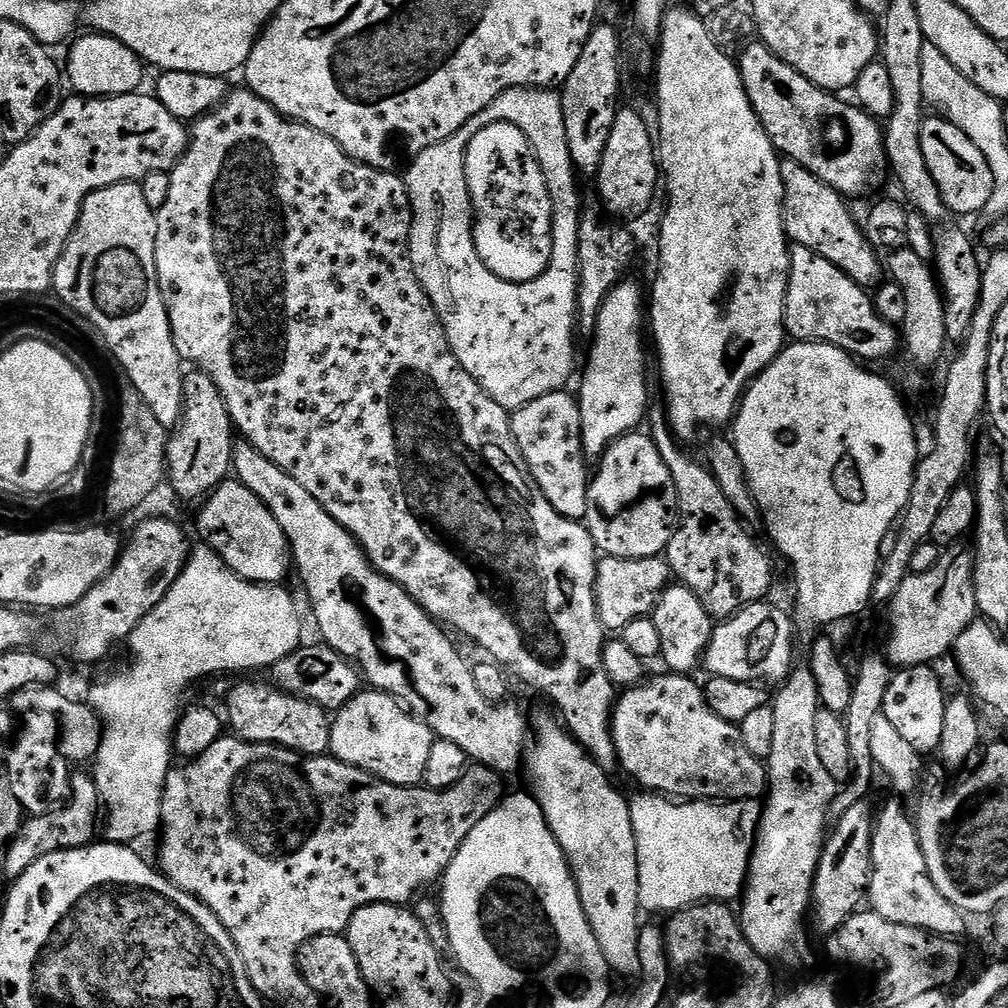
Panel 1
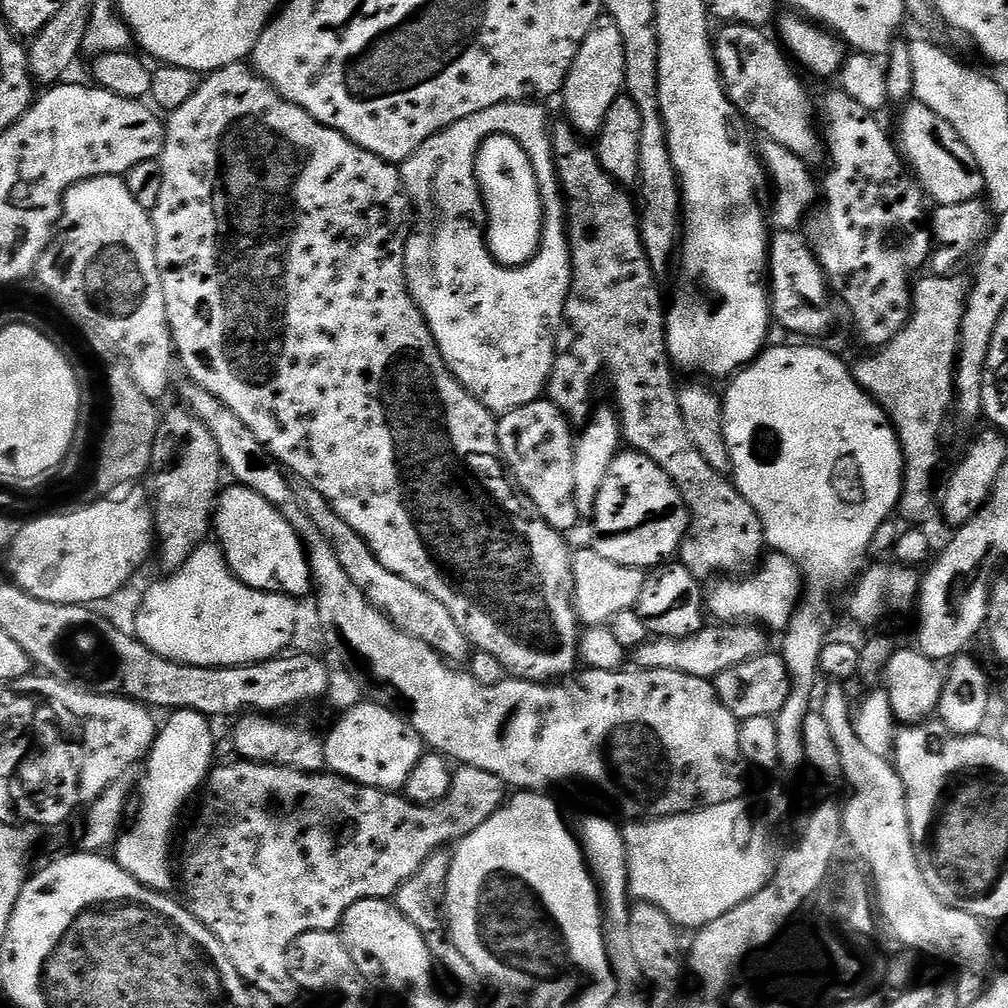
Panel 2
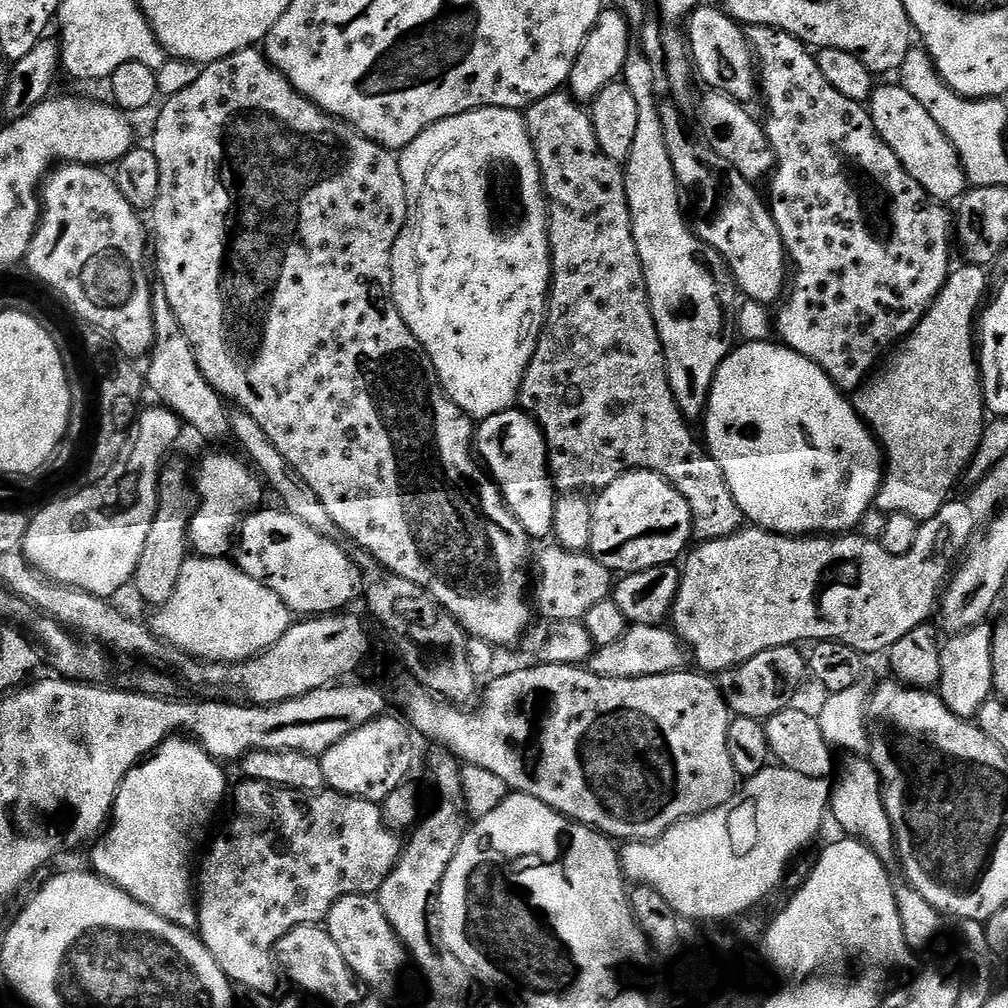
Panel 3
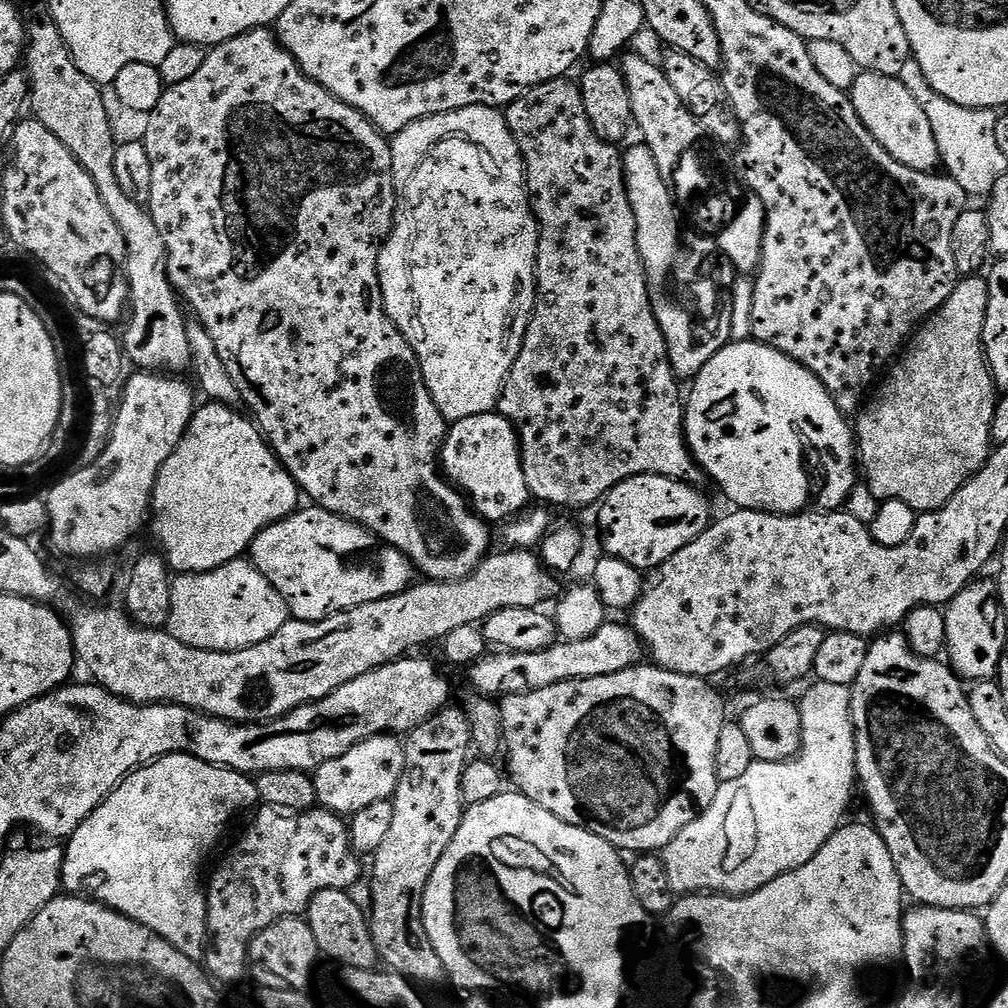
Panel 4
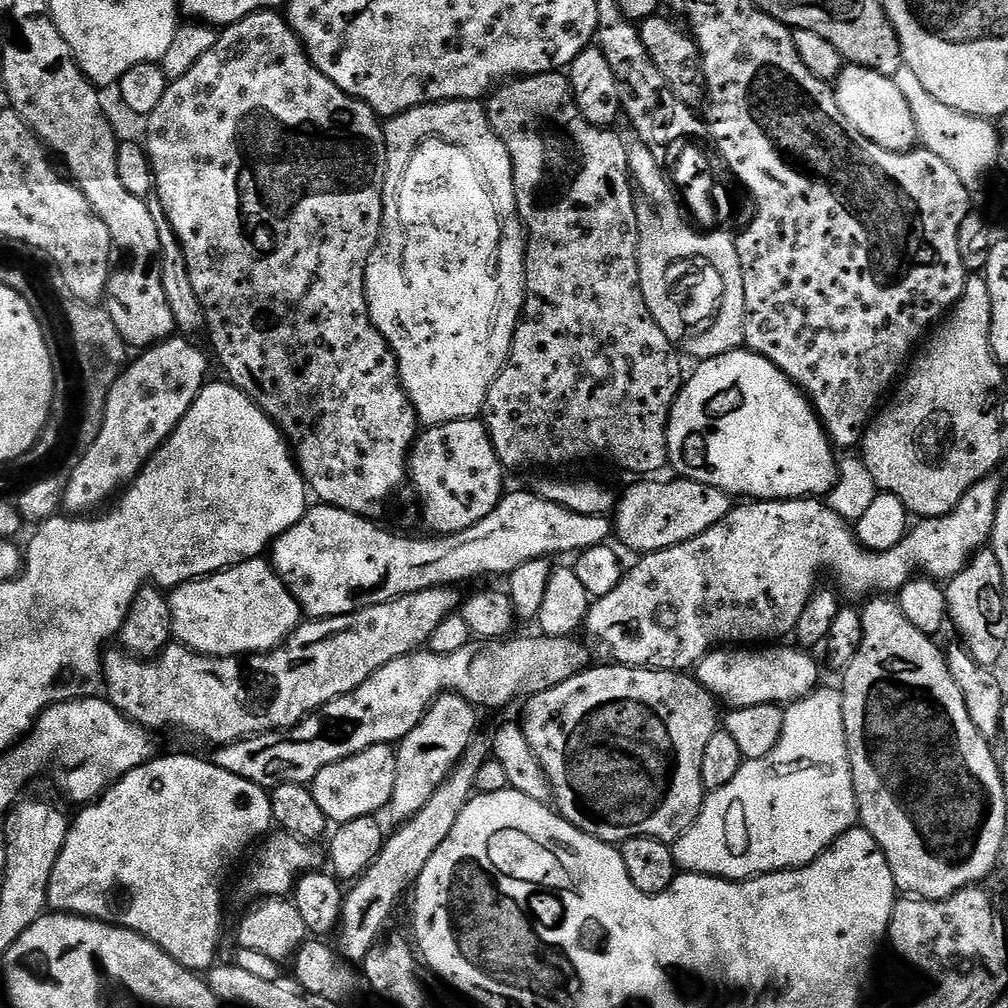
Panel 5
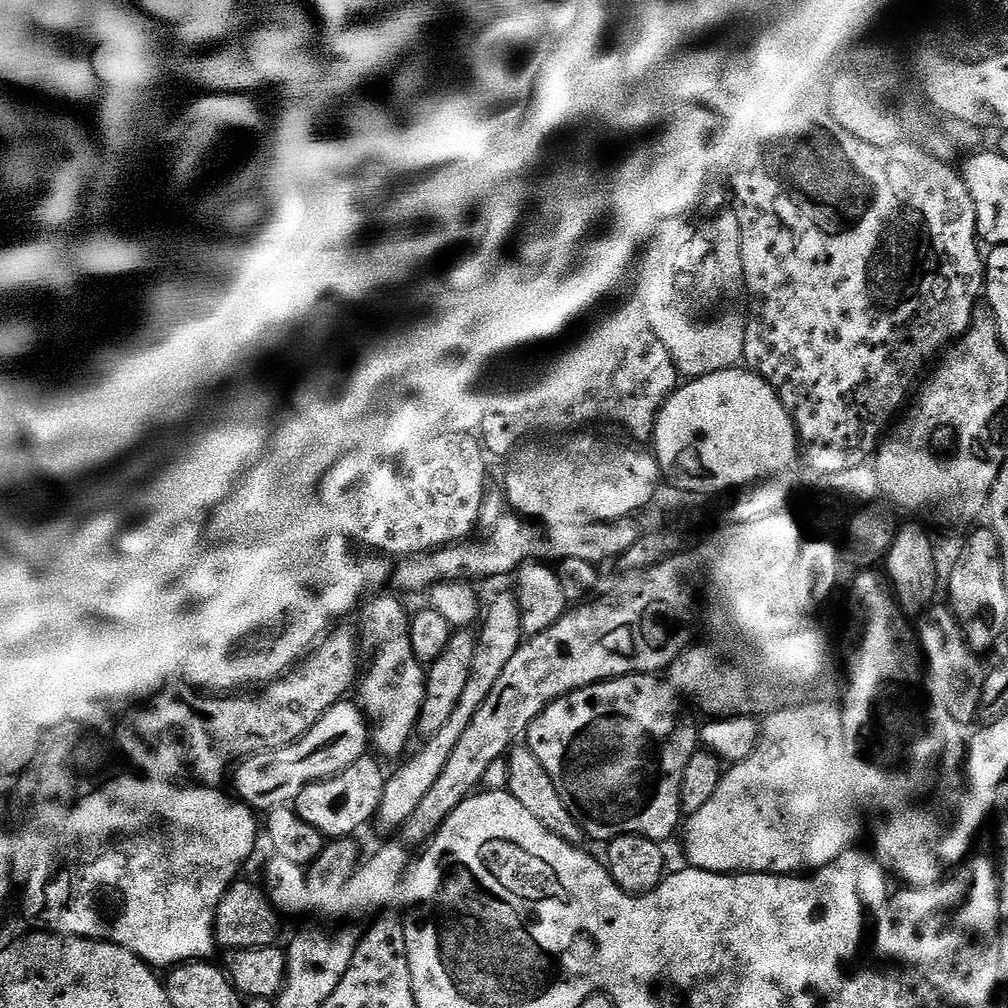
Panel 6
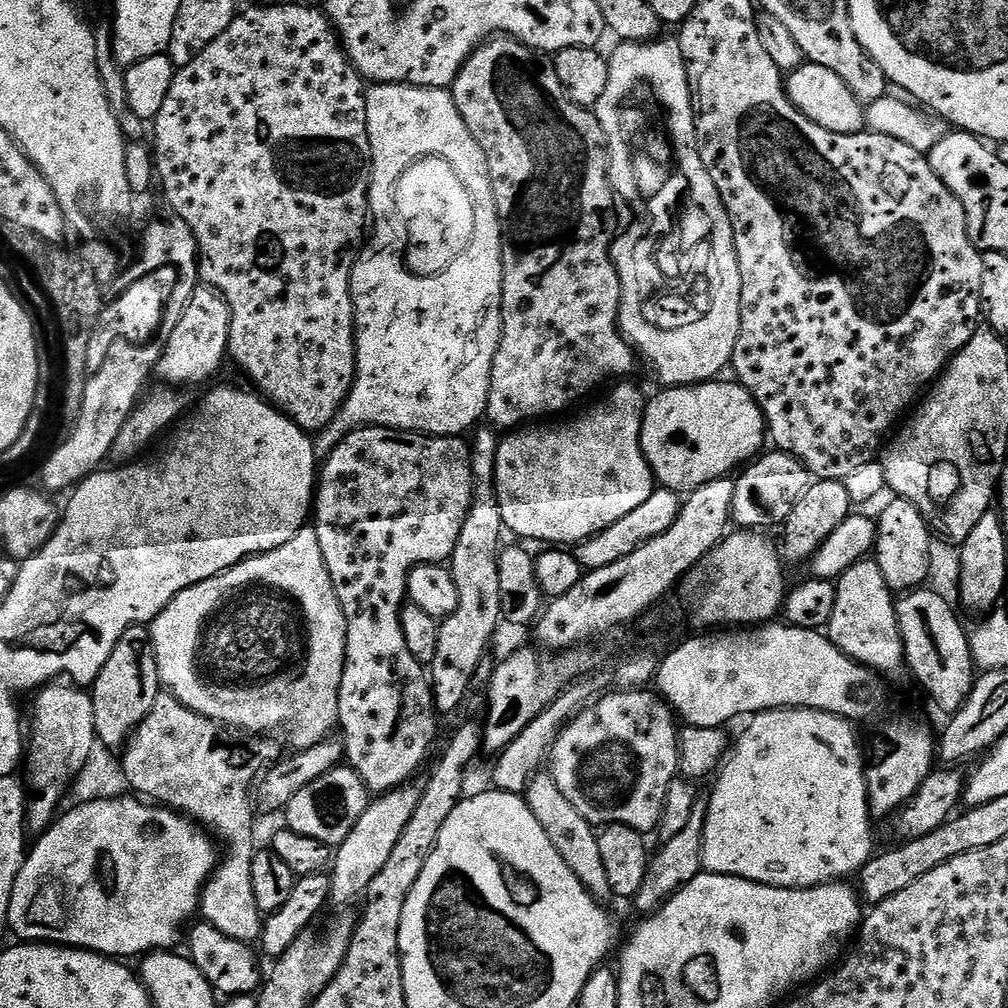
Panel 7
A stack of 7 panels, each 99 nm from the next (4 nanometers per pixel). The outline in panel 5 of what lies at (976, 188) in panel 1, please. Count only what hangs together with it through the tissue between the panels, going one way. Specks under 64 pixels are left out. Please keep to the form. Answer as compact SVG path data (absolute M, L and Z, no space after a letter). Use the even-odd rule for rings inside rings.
M848 64L841 67L834 81L834 91L837 113L857 137L874 142L891 152L911 152L917 147L914 114L910 114L910 106L906 98L902 98L902 90L898 90L893 77L871 72L857 64Z

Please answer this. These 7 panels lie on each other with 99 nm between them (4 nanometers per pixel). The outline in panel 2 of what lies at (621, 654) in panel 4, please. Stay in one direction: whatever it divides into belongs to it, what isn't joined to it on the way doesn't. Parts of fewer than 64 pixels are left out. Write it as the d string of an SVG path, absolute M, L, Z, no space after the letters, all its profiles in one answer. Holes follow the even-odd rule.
M720 622L715 626L717 628L705 626L693 636L683 636L677 640L671 640L669 636L645 640L634 649L635 667L646 670L674 670L703 680L712 680L720 672L740 663L746 663L769 651L769 633L755 622Z

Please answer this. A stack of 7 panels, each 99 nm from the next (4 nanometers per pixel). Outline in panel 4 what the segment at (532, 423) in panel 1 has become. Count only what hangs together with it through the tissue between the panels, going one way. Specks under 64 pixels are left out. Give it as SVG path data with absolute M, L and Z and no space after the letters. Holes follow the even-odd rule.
M499 411L455 421L444 438L440 462L443 475L466 494L481 520L507 522L529 507L530 495L520 457L520 435Z

